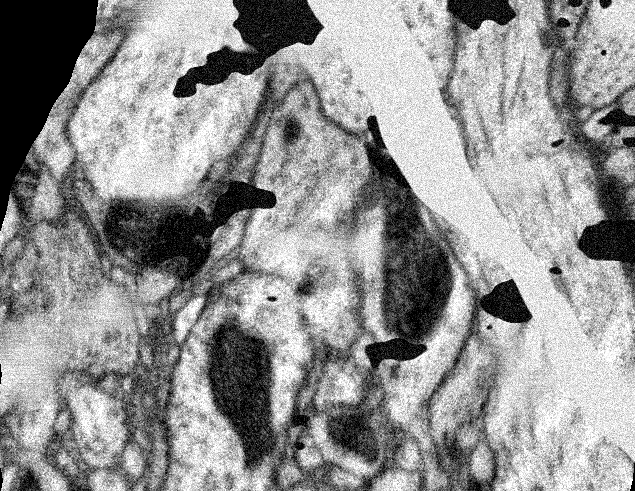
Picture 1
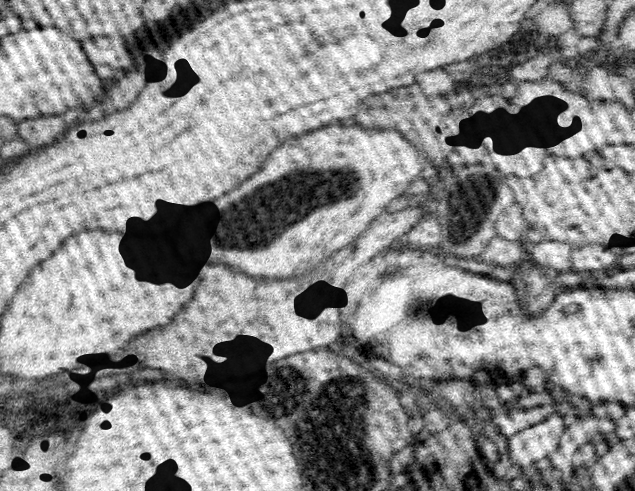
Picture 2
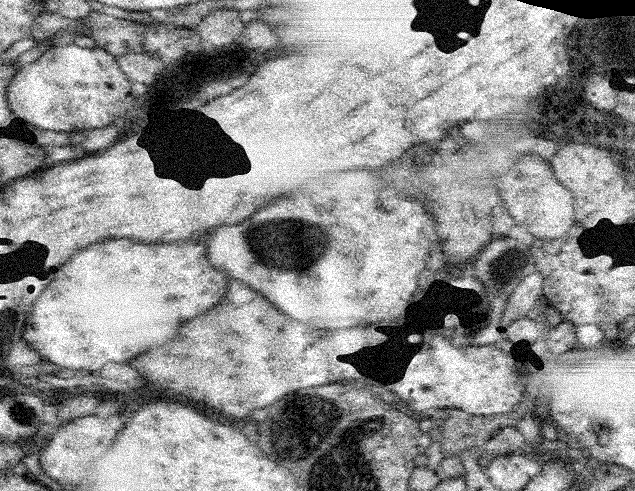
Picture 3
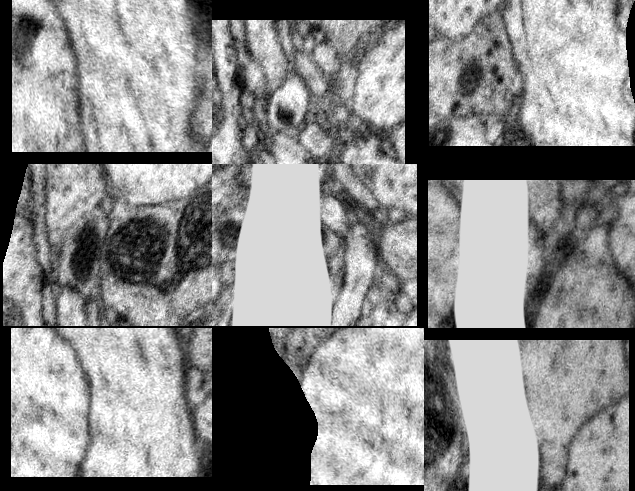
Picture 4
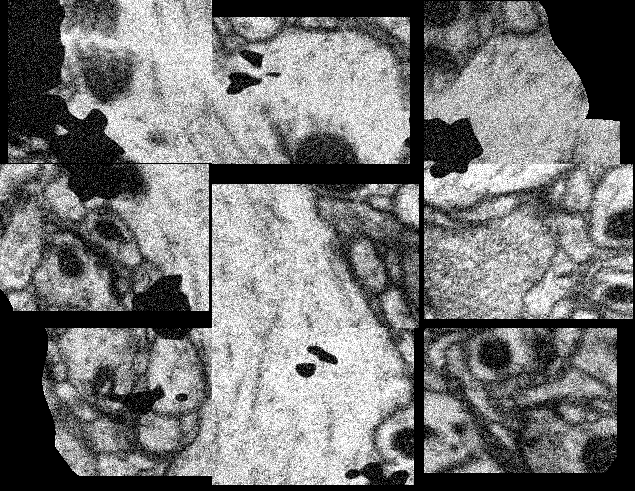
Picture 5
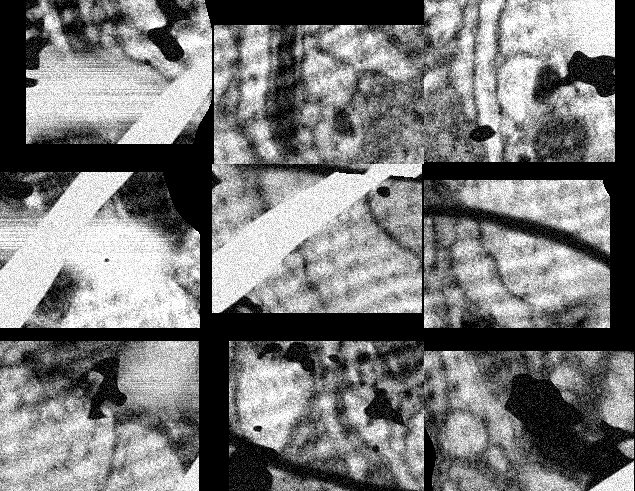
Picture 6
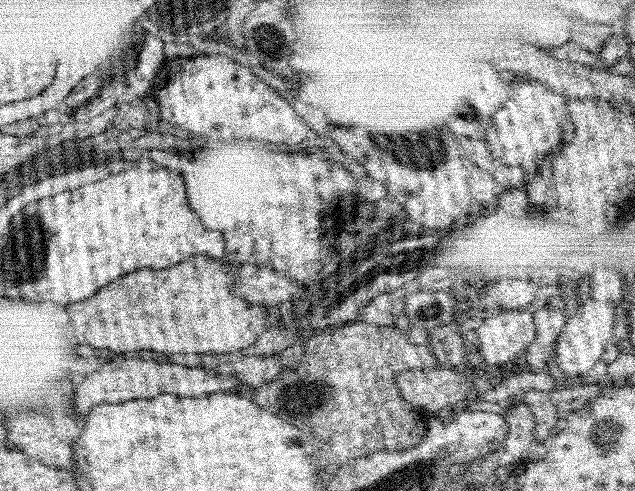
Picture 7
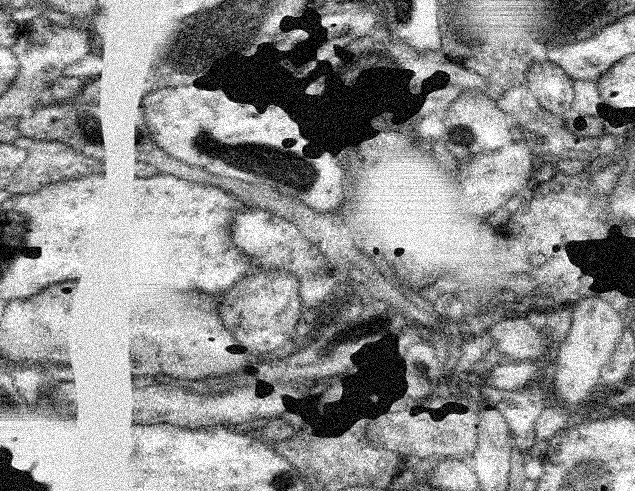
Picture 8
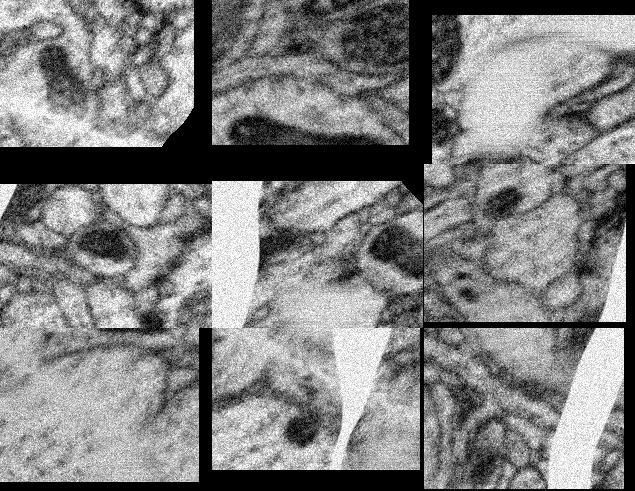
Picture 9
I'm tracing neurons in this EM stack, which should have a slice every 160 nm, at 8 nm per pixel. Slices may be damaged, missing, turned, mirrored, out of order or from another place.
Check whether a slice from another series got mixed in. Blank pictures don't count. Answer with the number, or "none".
5

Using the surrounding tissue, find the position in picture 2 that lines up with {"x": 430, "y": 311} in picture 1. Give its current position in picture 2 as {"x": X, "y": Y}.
{"x": 355, "y": 159}

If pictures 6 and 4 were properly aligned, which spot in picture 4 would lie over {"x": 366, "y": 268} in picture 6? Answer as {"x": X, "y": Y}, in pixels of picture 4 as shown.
{"x": 33, "y": 406}

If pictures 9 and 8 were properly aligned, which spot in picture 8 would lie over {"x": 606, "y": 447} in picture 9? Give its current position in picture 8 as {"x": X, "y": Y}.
{"x": 434, "y": 368}

